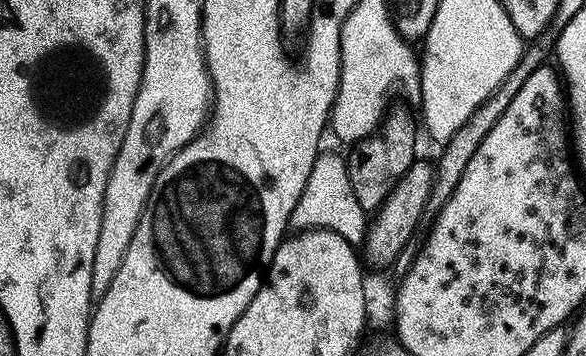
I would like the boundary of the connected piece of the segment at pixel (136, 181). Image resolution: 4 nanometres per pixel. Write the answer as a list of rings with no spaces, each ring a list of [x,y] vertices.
[[[149,36],[145,40],[143,79],[133,104],[129,132],[125,132],[121,152],[117,152],[117,160],[105,184],[101,232],[97,232],[97,252],[93,252],[92,299],[103,298],[105,292],[109,292],[117,268],[121,268],[121,260],[125,260],[125,252],[129,252],[129,240],[133,240],[133,232],[137,232],[137,224],[151,198],[157,176],[172,156],[199,135],[212,105],[211,74],[203,55],[202,37]]]

